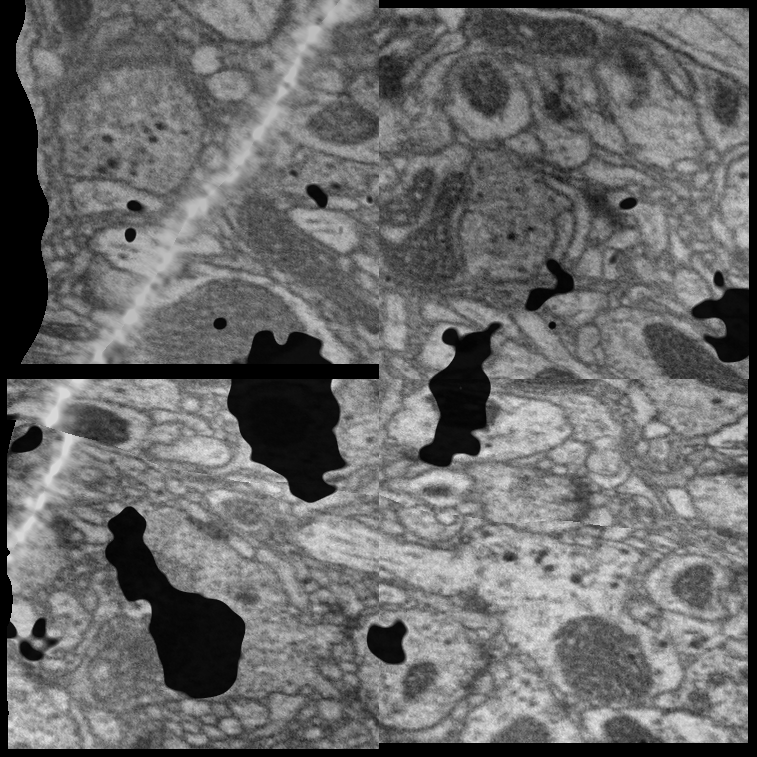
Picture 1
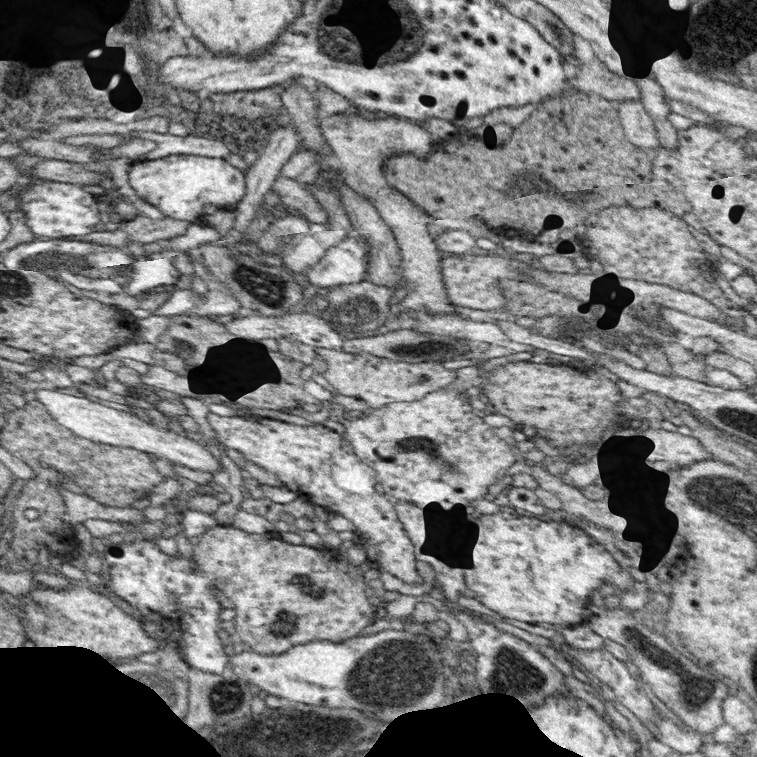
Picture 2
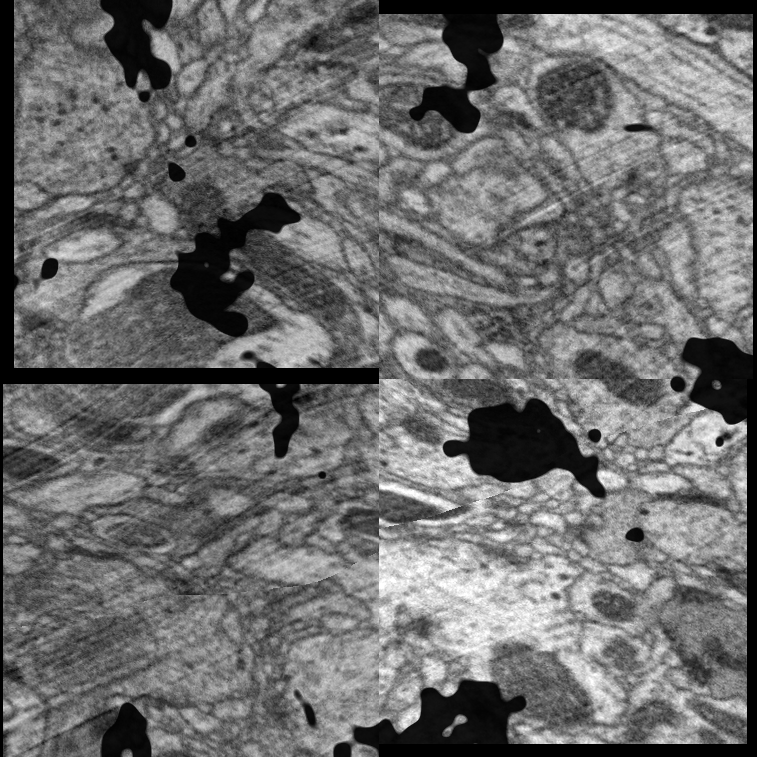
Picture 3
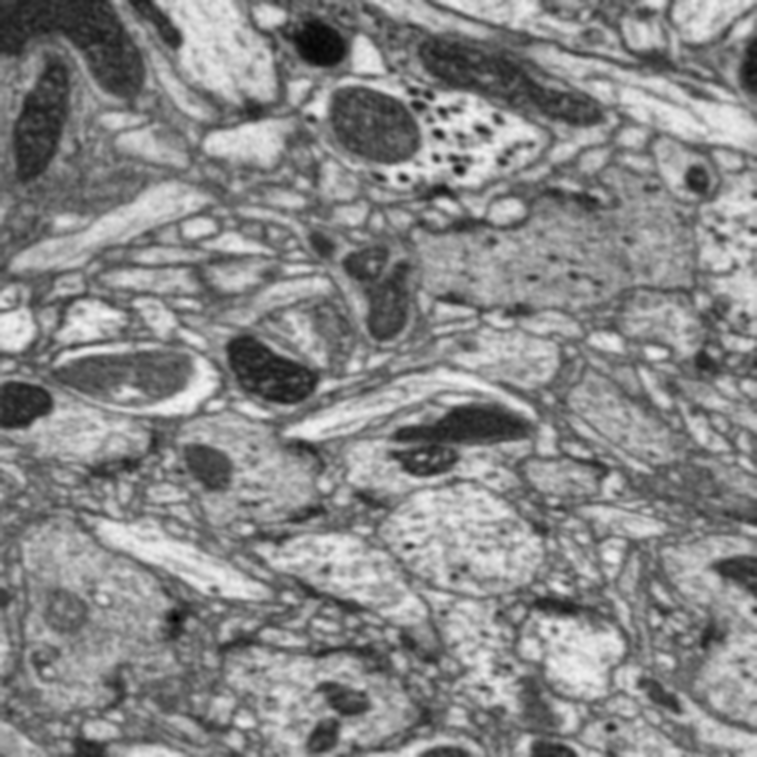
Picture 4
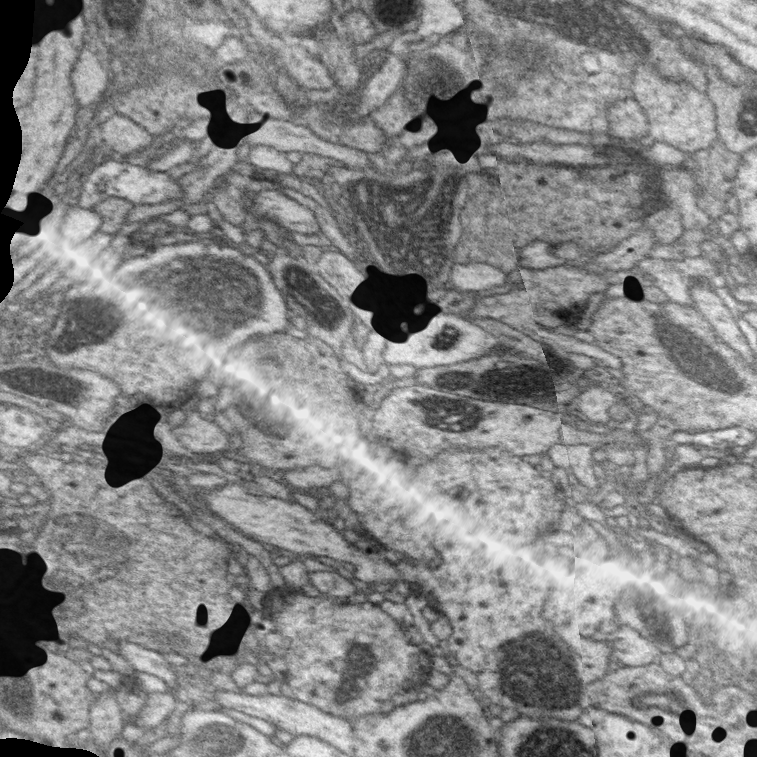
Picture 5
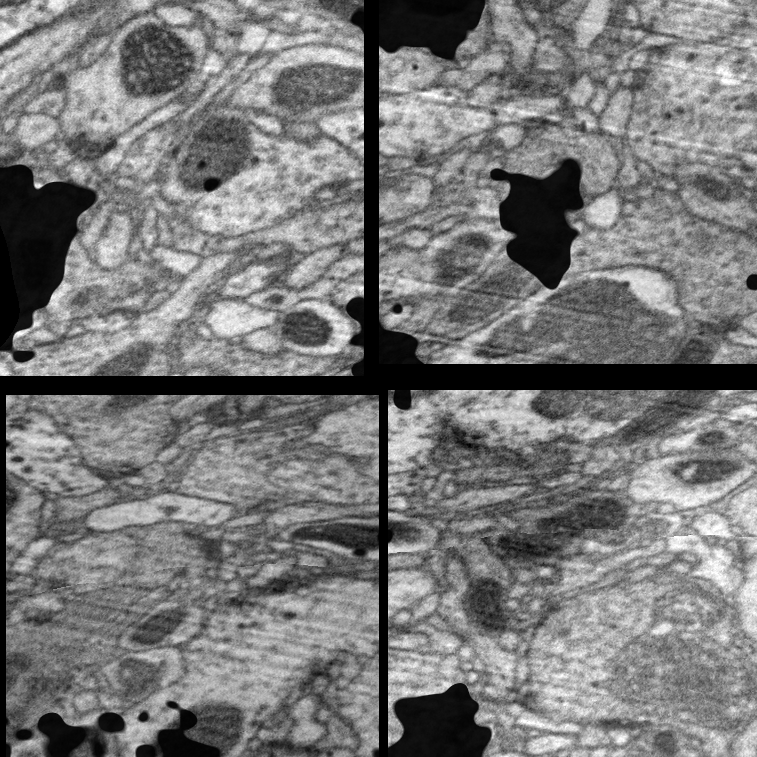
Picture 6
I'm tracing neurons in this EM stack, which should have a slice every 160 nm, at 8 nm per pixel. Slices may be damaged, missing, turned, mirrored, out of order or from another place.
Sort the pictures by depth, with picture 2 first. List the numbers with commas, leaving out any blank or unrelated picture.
2, 4, 5, 1, 3, 6

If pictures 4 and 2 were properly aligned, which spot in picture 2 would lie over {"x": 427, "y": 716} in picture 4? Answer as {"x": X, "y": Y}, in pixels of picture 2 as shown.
{"x": 380, "y": 617}

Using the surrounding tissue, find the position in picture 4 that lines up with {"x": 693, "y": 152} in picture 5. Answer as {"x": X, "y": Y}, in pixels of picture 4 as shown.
{"x": 643, "y": 203}

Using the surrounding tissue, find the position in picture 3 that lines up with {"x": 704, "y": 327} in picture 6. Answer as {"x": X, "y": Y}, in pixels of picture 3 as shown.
{"x": 49, "y": 337}

